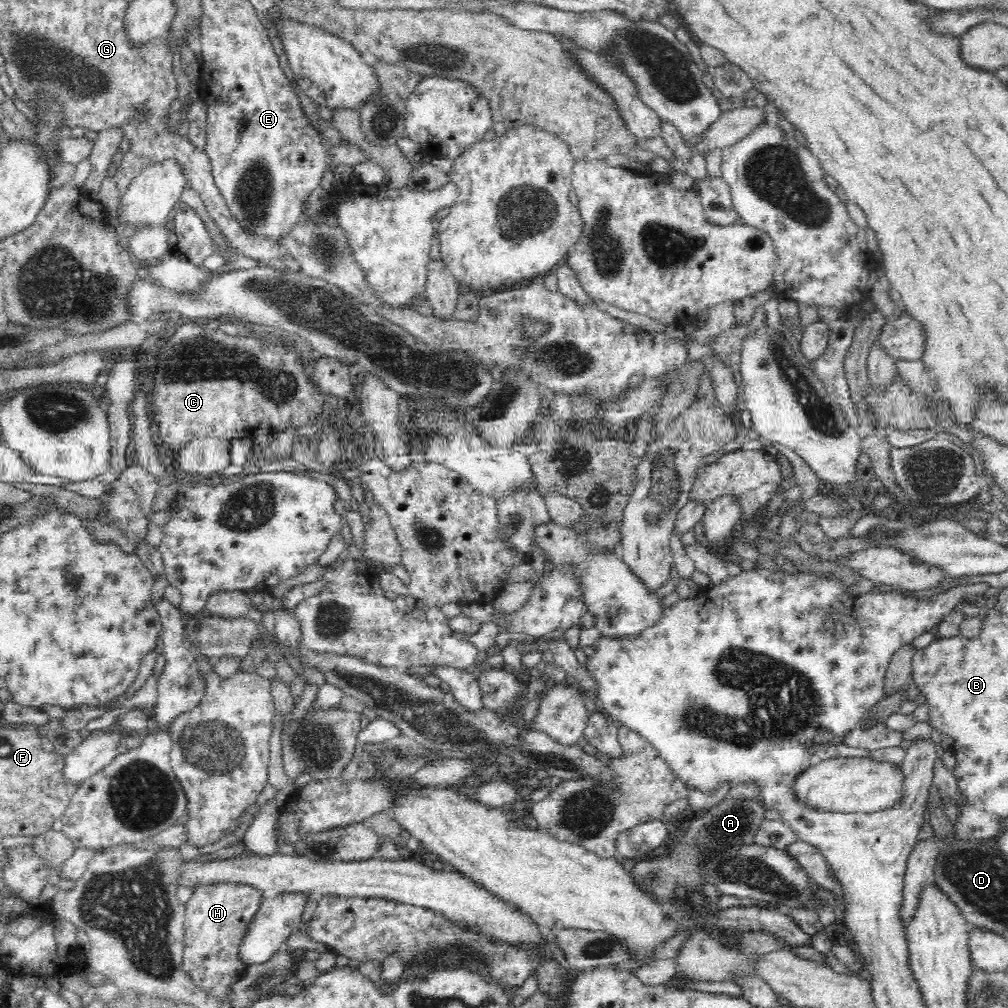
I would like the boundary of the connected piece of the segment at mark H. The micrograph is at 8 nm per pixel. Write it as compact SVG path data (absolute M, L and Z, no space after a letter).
M214 882L197 888L185 905L182 968L196 985L222 1002L231 986L246 974L249 964L240 959L240 946L265 898L264 890L251 884Z

